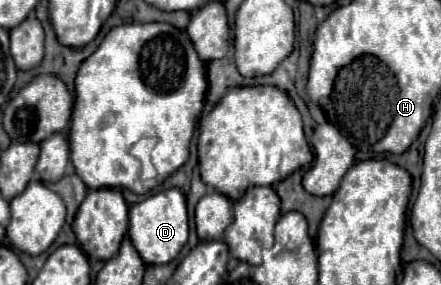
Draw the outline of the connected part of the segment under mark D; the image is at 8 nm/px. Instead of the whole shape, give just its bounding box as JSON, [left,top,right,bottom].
[128,188,188,264]

